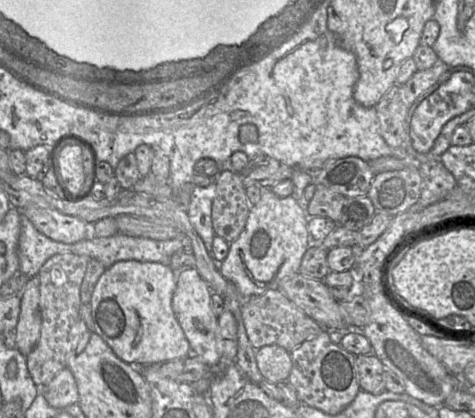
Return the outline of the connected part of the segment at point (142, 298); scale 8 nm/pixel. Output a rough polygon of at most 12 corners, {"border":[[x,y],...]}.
{"border":[[114,263],[94,331],[138,370],[192,355],[168,265]]}

